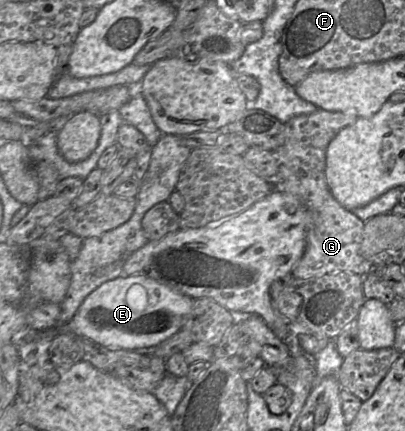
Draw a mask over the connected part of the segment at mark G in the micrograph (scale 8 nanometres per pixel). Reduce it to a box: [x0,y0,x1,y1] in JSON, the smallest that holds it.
[273,109,369,279]

